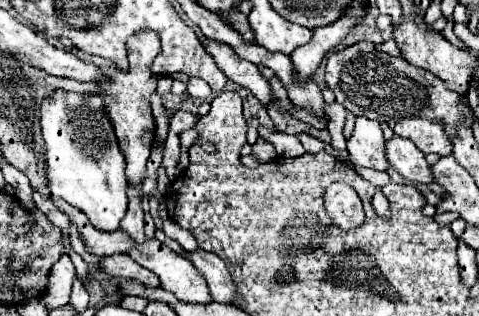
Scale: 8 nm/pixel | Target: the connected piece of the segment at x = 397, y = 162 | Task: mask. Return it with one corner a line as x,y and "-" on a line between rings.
394,136
386,144
386,156
388,156
390,166
412,182
430,184
436,180
430,164
426,164
424,152
420,152
410,140

